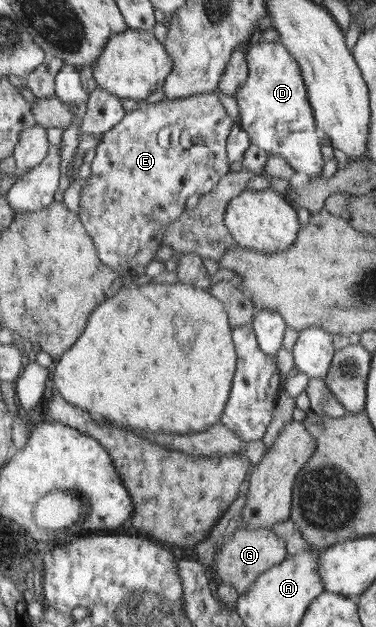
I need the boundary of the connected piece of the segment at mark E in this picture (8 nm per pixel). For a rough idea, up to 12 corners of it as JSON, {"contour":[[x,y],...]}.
{"contour":[[214,92],[100,136],[79,216],[129,284],[230,173]]}

